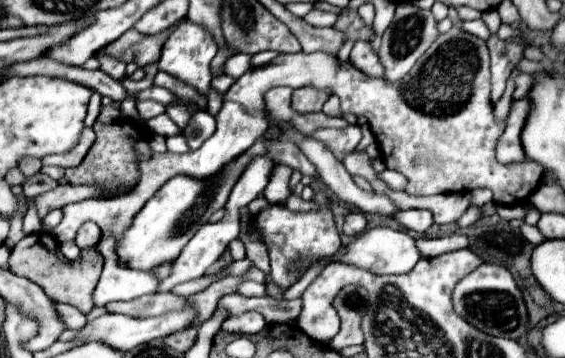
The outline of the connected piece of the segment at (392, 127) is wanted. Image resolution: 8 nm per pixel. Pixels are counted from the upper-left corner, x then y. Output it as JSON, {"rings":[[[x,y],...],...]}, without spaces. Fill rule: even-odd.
{"rings":[[[452,27],[448,33],[440,35],[430,45],[430,49],[412,67],[412,73],[404,81],[400,81],[396,85],[388,85],[382,79],[364,77],[350,63],[340,65],[340,61],[336,57],[326,55],[326,53],[310,53],[310,55],[308,53],[280,53],[270,63],[266,63],[262,67],[248,69],[240,79],[236,79],[236,83],[224,95],[224,105],[222,105],[220,113],[216,115],[218,127],[216,127],[214,135],[210,139],[206,139],[206,143],[198,151],[190,151],[190,153],[182,153],[182,155],[168,153],[168,151],[166,153],[156,153],[156,151],[150,149],[148,141],[138,141],[134,145],[134,151],[136,151],[136,159],[138,159],[140,181],[134,187],[134,191],[128,193],[126,197],[124,195],[116,197],[114,201],[86,199],[86,201],[80,201],[80,203],[66,205],[64,207],[64,219],[52,231],[56,241],[58,243],[72,241],[72,237],[76,235],[76,231],[80,229],[80,225],[84,221],[94,221],[102,229],[102,239],[112,235],[112,239],[118,245],[124,231],[130,227],[130,221],[136,217],[136,213],[142,209],[144,204],[170,177],[174,177],[176,173],[188,173],[188,175],[194,175],[194,177],[210,177],[212,173],[218,173],[224,165],[228,165],[228,161],[236,159],[240,153],[250,149],[252,143],[258,137],[262,137],[264,131],[270,127],[264,95],[266,95],[266,91],[270,91],[274,87],[280,87],[280,85],[288,85],[288,87],[296,87],[296,89],[304,87],[304,85],[316,85],[318,89],[328,87],[328,89],[332,89],[334,95],[338,95],[342,99],[342,113],[354,113],[356,117],[364,115],[368,119],[370,127],[372,127],[372,133],[376,135],[376,143],[380,147],[380,155],[382,155],[386,167],[402,173],[408,179],[408,185],[406,185],[404,191],[410,193],[410,195],[465,193],[472,191],[472,189],[478,189],[478,187],[488,187],[488,189],[494,191],[494,201],[496,203],[500,203],[500,205],[520,205],[520,203],[528,201],[528,195],[540,185],[540,177],[544,173],[544,167],[540,163],[536,163],[536,165],[502,165],[496,159],[496,155],[494,155],[496,141],[498,141],[500,133],[504,131],[506,123],[496,123],[494,107],[488,101],[488,97],[490,97],[490,55],[488,55],[488,47],[486,47],[486,41],[462,31],[460,27]]]}

